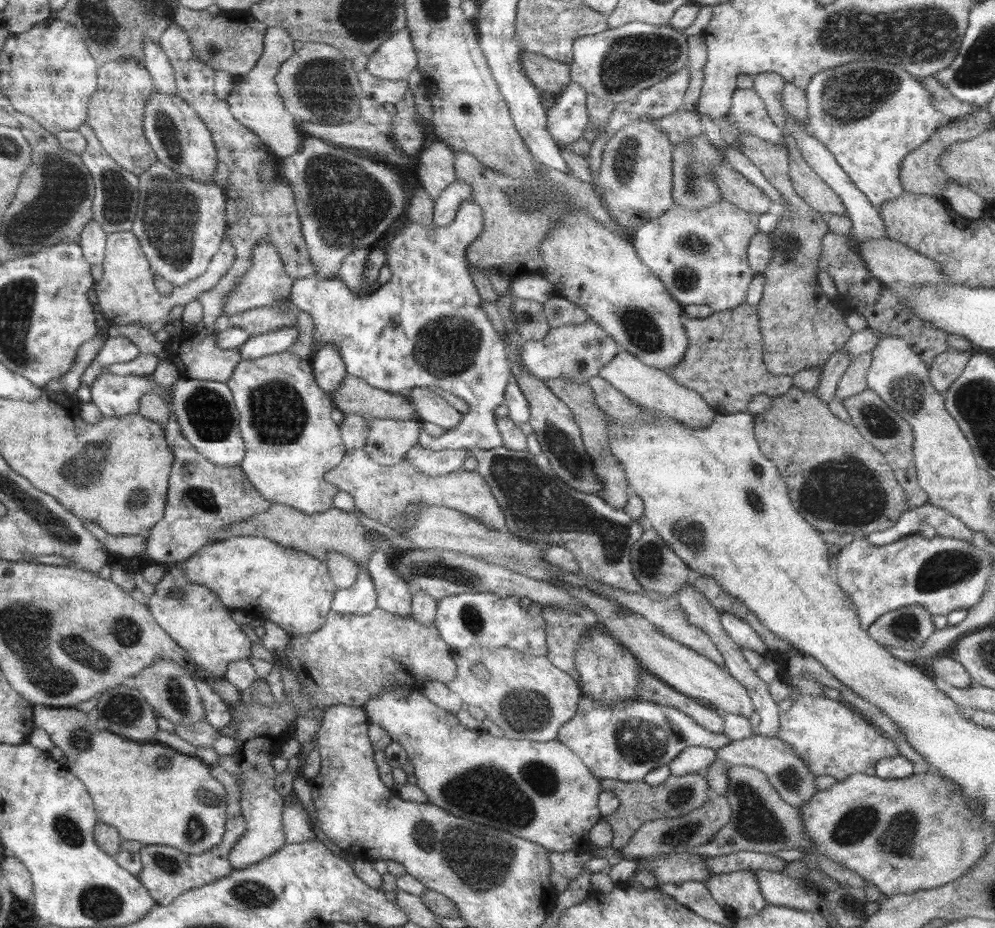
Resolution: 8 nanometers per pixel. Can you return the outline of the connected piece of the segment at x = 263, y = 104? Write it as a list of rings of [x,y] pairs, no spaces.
[[[278,26],[267,27],[264,34],[263,52],[254,68],[245,75],[237,76],[234,90],[230,91],[226,102],[229,104],[230,112],[236,120],[240,121],[246,128],[257,134],[262,142],[268,146],[272,154],[286,158],[300,148],[300,129],[297,120],[290,114],[284,105],[284,99],[280,95],[280,89],[276,85],[274,76],[278,74],[281,64],[294,54],[294,40]]]

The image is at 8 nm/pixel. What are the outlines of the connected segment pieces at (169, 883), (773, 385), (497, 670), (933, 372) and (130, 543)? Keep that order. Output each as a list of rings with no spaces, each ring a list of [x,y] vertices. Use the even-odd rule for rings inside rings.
[[[242,815],[235,818],[228,817],[222,842],[202,854],[188,854],[172,846],[142,845],[138,852],[142,861],[142,872],[136,877],[142,881],[142,885],[148,889],[148,893],[158,905],[168,906],[184,891],[204,886],[232,873],[229,861],[230,850],[246,830],[247,823]]]
[[[744,302],[725,311],[713,311],[706,318],[681,316],[689,346],[684,359],[668,371],[670,378],[696,392],[717,414],[747,412],[747,404],[757,394],[780,396],[790,389],[790,378],[773,375],[763,359],[760,306]]]
[[[482,646],[466,650],[454,649],[452,658],[456,661],[456,678],[446,685],[449,690],[462,700],[468,707],[479,707],[490,721],[492,721],[502,732],[504,737],[514,738],[514,740],[534,740],[533,742],[548,742],[558,736],[562,726],[573,719],[582,698],[579,684],[569,674],[556,668],[547,656],[532,656],[530,654],[518,654],[516,650],[510,648],[498,648],[498,650],[488,650]],[[474,664],[484,664],[488,670],[490,679],[481,680],[472,673]]]
[[[950,349],[938,354],[929,368],[932,386],[941,394],[962,374],[966,363],[974,353],[972,351],[956,351]]]
[[[82,519],[82,522],[86,530],[90,530],[90,534],[94,534],[94,538],[98,538],[102,546],[105,546],[105,552],[130,560],[146,554],[147,532],[142,535],[112,535],[104,531],[94,520]]]

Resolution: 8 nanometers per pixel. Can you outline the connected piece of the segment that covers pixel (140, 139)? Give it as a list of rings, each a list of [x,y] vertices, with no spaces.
[[[134,59],[108,61],[97,68],[97,87],[88,103],[86,124],[96,134],[104,152],[124,170],[139,175],[157,160],[144,130],[144,105],[154,91],[152,78],[145,65]]]

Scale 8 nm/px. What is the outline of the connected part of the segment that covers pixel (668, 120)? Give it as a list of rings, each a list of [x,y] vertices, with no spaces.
[[[680,108],[676,112],[662,118],[644,116],[642,119],[650,119],[656,125],[660,125],[660,129],[666,133],[672,144],[687,140],[688,137],[693,137],[703,132],[698,110],[688,111]]]

